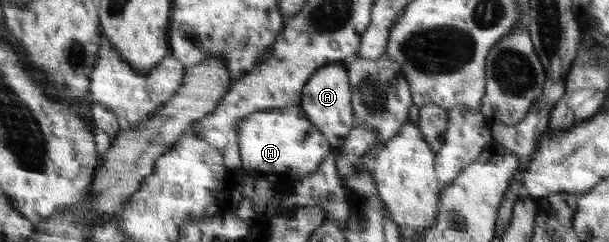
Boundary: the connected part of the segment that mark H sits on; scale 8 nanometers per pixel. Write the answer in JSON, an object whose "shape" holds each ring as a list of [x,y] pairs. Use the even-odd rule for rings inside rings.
{"shape":[[[300,104],[273,110],[255,111],[242,120],[238,127],[243,174],[267,181],[286,181],[291,187],[297,181],[316,173],[325,157],[333,153],[329,140],[305,115]]]}

